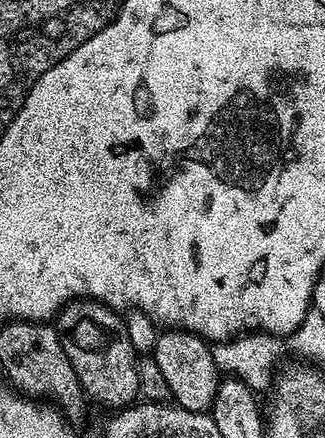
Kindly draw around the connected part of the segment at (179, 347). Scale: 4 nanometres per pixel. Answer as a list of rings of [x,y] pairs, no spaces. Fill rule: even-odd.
[[[179,328],[167,329],[159,335],[152,357],[164,375],[173,401],[179,407],[205,413],[213,407],[222,372],[215,362],[213,349],[203,337]]]

